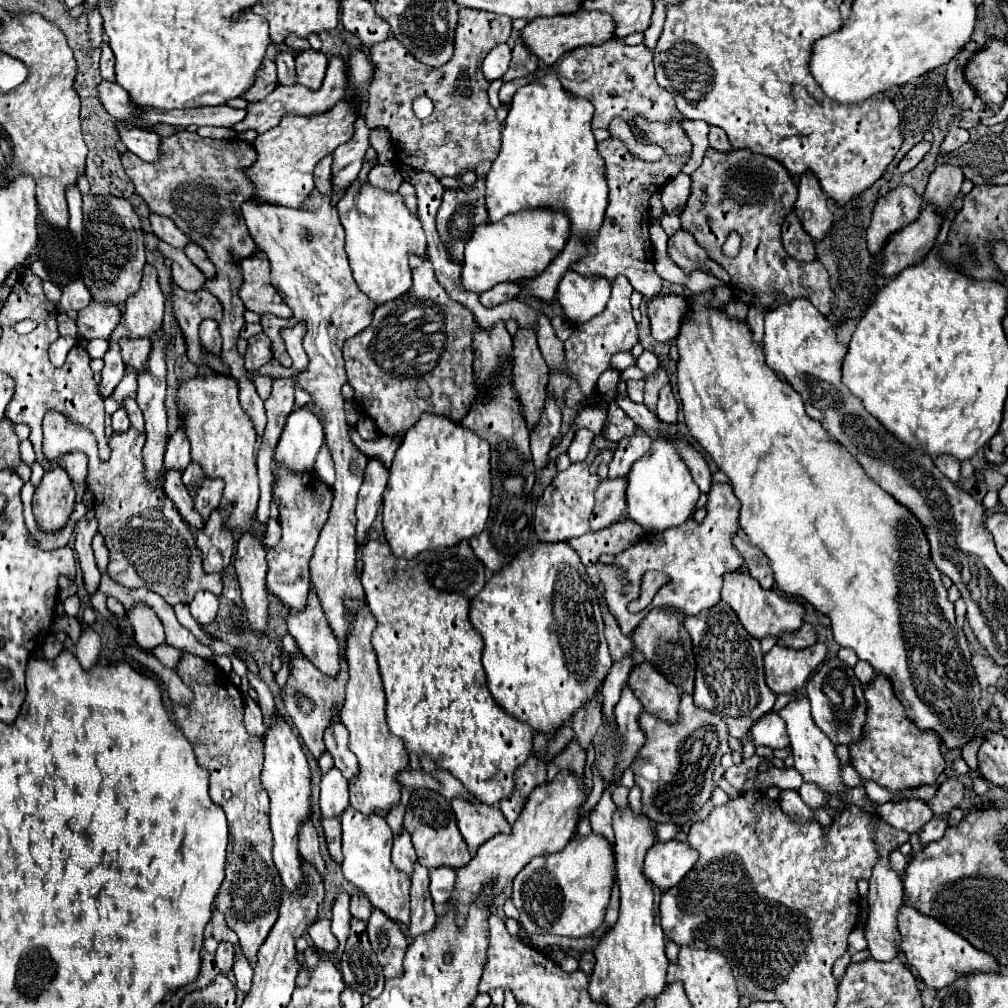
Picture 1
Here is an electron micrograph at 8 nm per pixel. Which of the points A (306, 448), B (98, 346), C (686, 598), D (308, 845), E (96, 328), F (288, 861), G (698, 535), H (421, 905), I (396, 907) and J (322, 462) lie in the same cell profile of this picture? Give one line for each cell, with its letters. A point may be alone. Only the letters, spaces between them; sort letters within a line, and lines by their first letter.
A
B
C G
D
E
F
H
I
J

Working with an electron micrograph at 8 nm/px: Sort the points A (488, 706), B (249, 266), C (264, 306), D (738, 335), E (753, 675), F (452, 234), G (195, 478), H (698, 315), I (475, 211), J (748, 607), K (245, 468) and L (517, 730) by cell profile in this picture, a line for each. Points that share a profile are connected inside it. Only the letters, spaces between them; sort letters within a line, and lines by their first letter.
A L
B C
D H
E
F I
G
J
K

